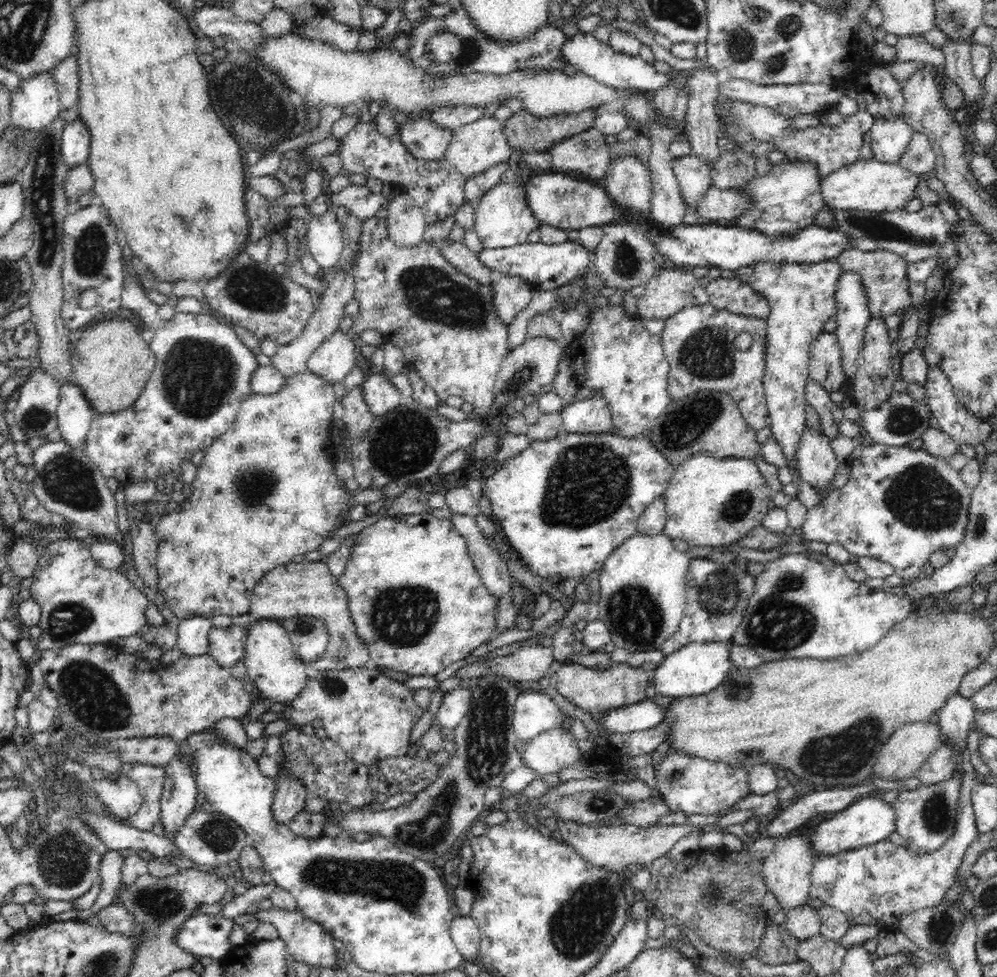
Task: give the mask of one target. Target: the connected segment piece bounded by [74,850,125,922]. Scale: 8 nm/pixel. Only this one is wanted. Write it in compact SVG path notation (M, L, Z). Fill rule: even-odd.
M110 850L102 855L99 864L99 878L101 879L101 891L95 904L84 912L81 912L75 921L87 922L87 919L98 914L100 910L107 908L115 902L116 888L120 886L121 870L124 862L124 856L116 850Z

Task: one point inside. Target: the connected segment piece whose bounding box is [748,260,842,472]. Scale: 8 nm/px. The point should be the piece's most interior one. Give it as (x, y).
(802, 297)

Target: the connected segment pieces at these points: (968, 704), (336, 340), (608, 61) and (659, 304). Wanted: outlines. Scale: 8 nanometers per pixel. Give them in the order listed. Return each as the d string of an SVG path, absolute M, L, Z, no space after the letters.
M959 690L954 691L954 694L947 698L938 714L942 744L954 745L962 756L963 750L968 745L968 731L975 728L973 717L975 710L972 701L964 697Z
M338 329L309 357L307 371L336 384L352 371L358 355L359 342Z
M578 32L568 38L562 46L560 59L568 61L576 70L616 90L619 88L630 92L654 92L671 83L671 78L667 74L657 72L652 63L642 60L639 55L630 56L616 52L608 43L602 43L590 32Z
M659 268L646 283L644 296L638 298L638 313L636 317L640 320L666 320L675 316L679 311L690 305L691 292L697 286L699 286L698 279L691 272Z

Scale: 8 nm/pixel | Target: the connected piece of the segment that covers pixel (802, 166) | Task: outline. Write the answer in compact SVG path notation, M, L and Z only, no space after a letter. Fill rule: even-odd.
M814 161L790 162L772 165L765 176L756 174L748 184L734 188L754 199L754 208L746 210L738 218L726 222L734 226L758 230L766 235L778 237L814 225L814 219L825 202L821 195L820 175Z

